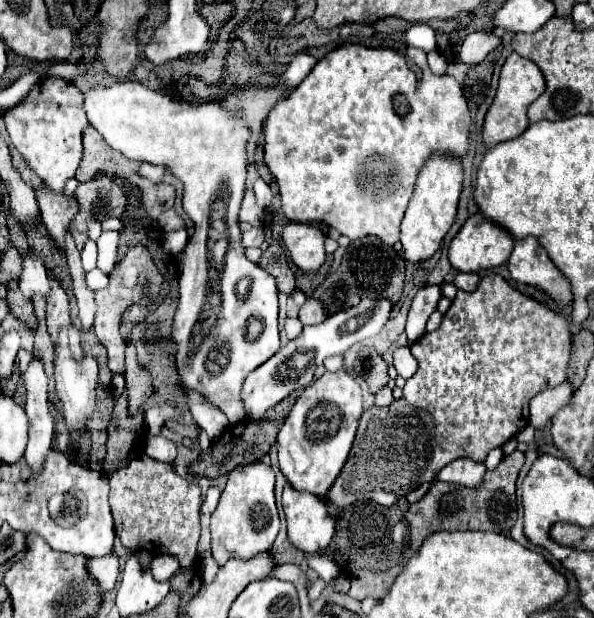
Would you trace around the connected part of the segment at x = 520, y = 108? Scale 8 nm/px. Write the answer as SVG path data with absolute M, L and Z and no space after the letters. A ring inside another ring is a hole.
M513 52L503 68L501 68L501 76L499 76L499 86L497 86L497 94L493 98L493 104L489 106L487 114L485 114L485 122L483 122L483 130L481 130L481 138L483 138L483 144L487 148L491 146L497 146L499 142L505 142L505 140L511 140L511 138L517 138L527 126L529 126L529 120L527 120L527 106L541 96L541 92L545 90L545 78L539 70L537 64L533 64L531 60L519 56L517 52Z

